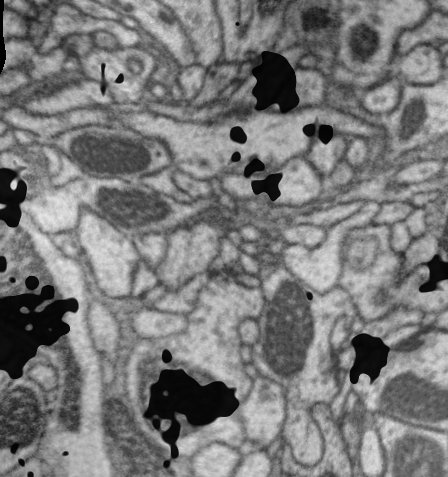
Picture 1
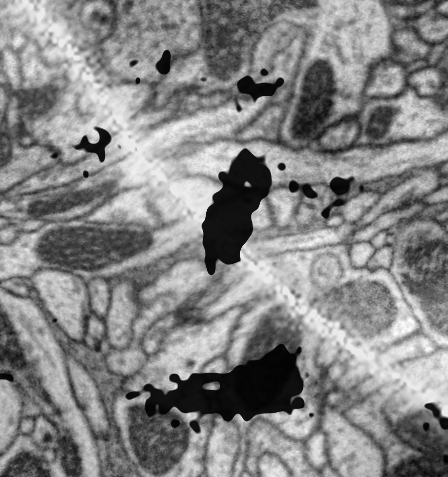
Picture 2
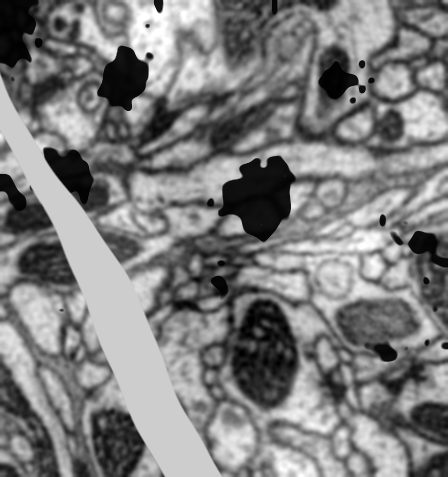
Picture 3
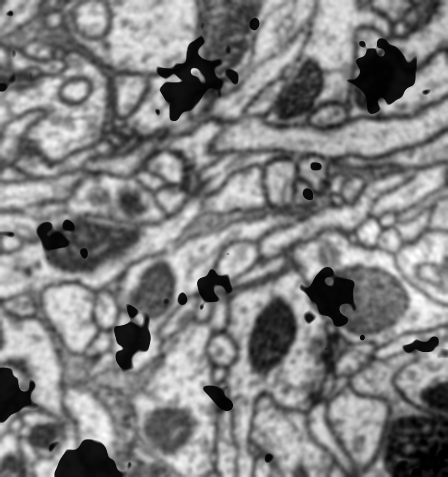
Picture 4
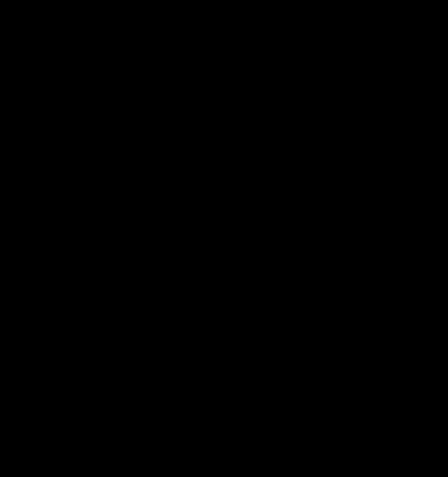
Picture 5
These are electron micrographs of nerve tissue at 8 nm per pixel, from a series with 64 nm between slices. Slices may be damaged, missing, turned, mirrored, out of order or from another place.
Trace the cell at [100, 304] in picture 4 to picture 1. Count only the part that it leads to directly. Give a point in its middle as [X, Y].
[151, 248]

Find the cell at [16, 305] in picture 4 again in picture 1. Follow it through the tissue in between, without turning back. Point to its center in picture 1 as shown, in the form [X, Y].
[66, 241]

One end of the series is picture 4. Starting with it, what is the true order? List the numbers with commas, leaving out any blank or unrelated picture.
4, 2, 3, 1

